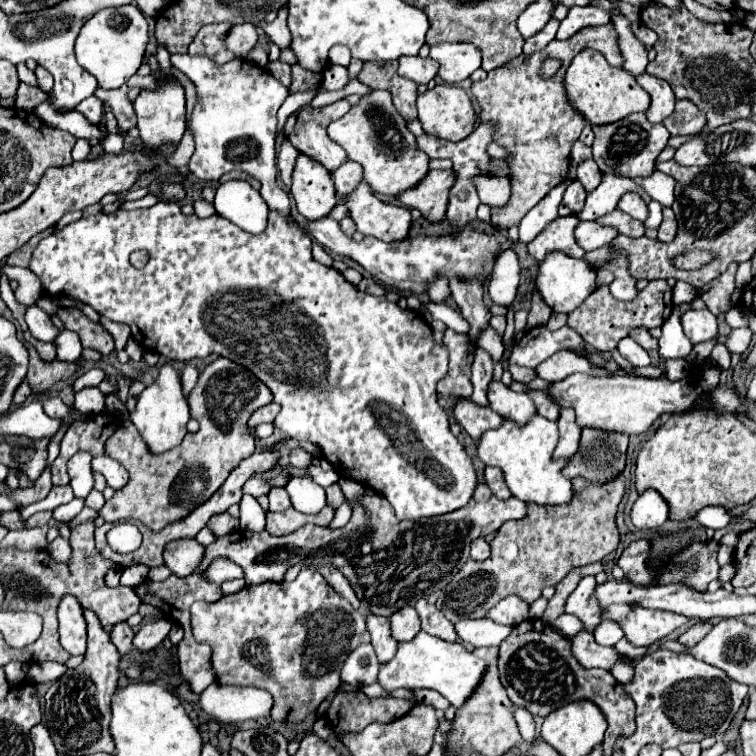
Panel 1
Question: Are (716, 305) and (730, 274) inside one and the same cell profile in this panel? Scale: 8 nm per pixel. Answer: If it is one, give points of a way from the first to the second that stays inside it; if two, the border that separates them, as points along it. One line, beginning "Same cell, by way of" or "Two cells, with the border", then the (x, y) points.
Same cell, by way of (718, 289)

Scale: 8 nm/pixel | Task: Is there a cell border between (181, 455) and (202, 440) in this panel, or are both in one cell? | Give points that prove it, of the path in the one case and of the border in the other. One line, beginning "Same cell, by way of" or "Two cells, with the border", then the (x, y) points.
Same cell, by way of (193, 450)

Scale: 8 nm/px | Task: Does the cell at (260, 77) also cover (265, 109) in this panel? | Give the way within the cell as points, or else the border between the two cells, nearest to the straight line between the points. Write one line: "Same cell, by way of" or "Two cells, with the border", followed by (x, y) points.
Same cell, by way of (260, 93)

